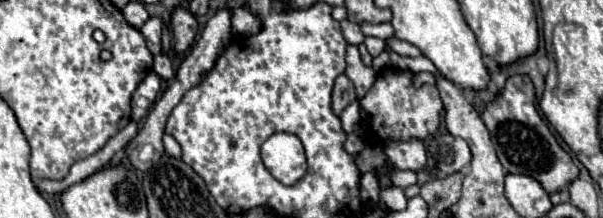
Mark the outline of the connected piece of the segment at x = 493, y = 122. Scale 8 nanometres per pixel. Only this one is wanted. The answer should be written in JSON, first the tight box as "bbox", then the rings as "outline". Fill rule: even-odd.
{"bbox":[481,75,579,193],"outline":[[[527,75],[509,77],[505,81],[503,91],[487,103],[481,117],[489,129],[497,157],[507,169],[507,173],[523,173],[529,177],[537,177],[537,181],[545,185],[547,193],[559,191],[579,175],[579,169],[571,161],[569,153],[561,149],[549,127],[539,117],[535,109],[535,87]]]}

